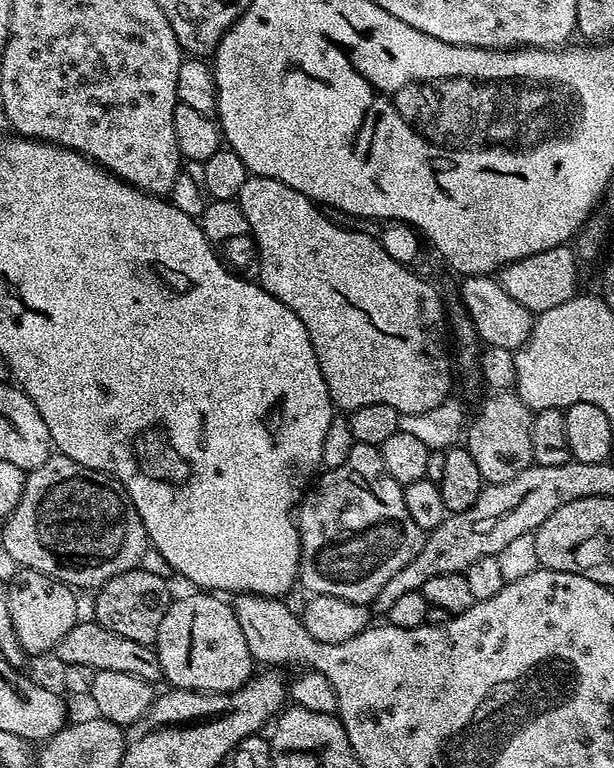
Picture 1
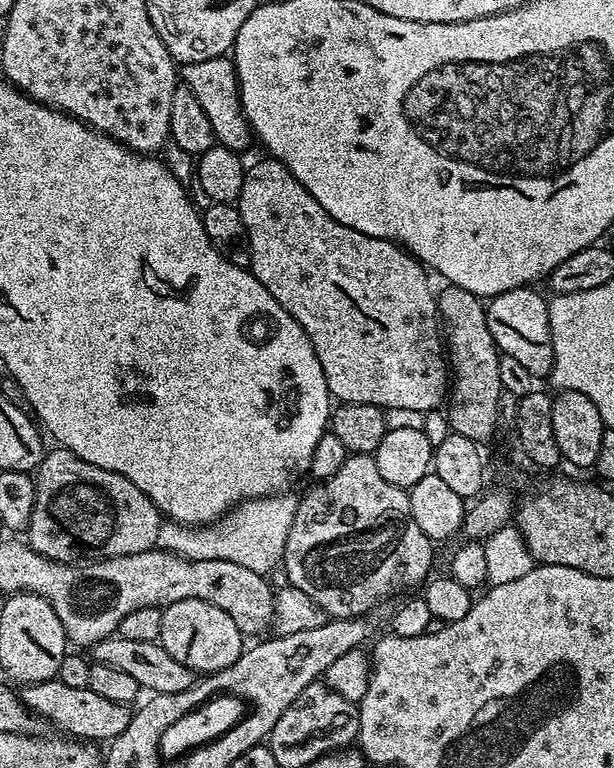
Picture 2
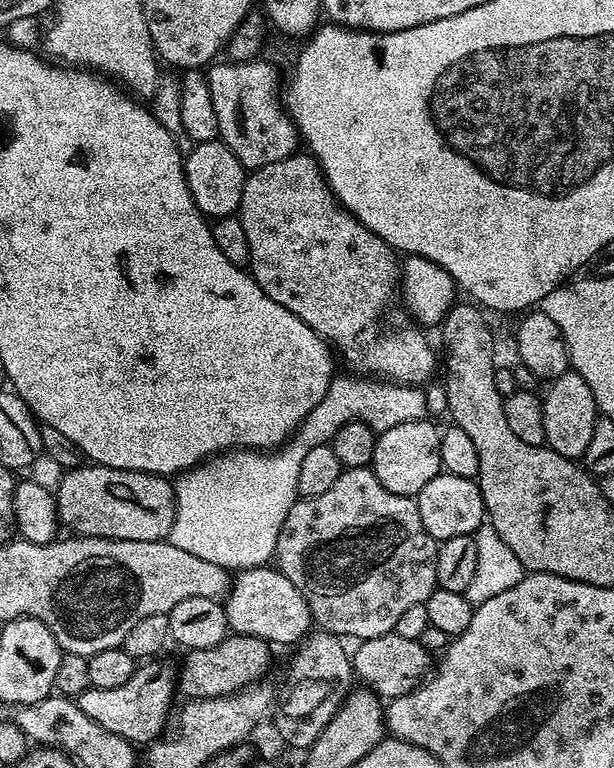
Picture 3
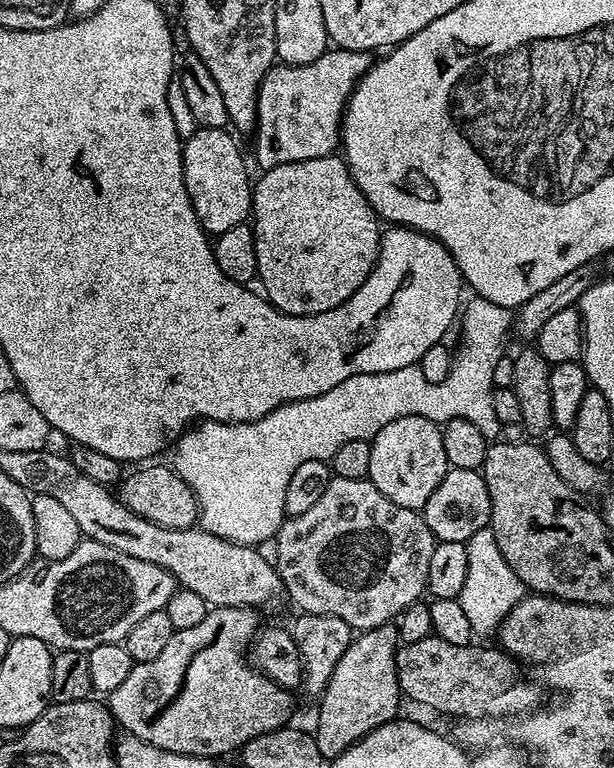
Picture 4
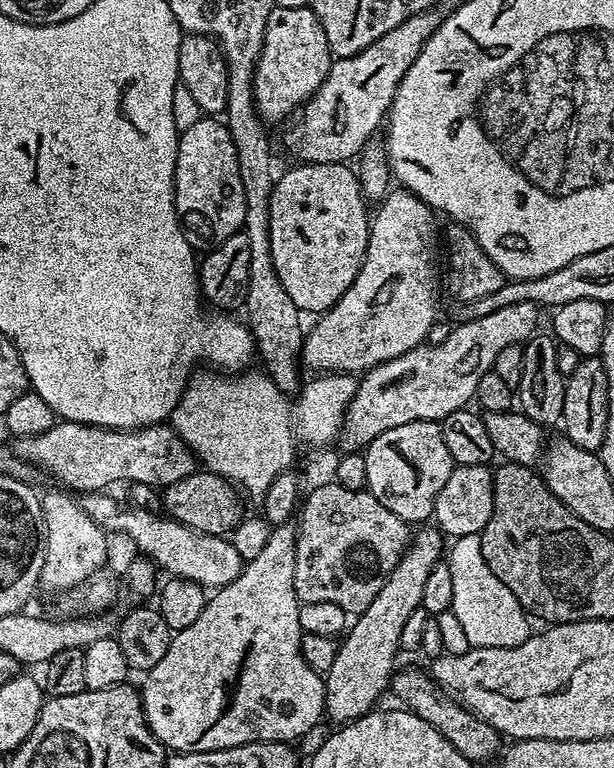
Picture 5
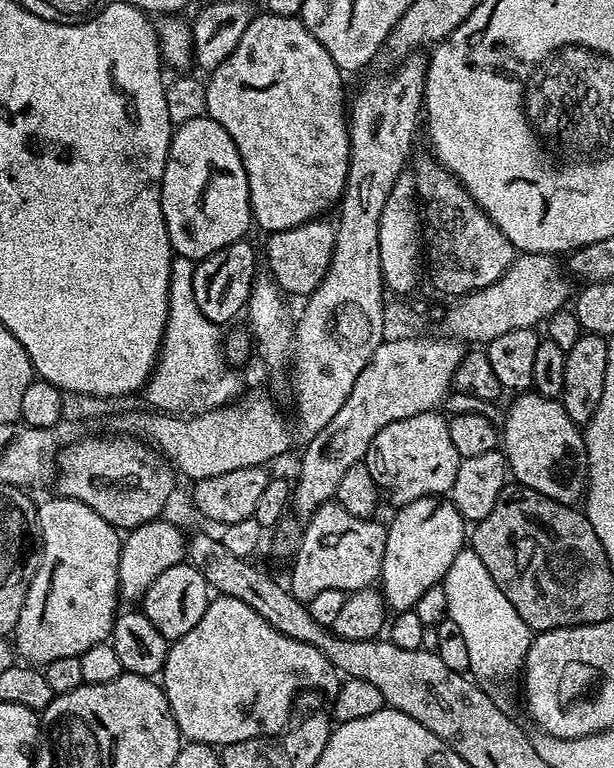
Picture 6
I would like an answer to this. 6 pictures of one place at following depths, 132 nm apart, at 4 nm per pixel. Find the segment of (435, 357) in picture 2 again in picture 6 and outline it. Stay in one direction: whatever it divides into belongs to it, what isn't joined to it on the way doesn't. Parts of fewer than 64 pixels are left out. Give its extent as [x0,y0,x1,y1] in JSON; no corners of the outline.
[264,218,336,298]

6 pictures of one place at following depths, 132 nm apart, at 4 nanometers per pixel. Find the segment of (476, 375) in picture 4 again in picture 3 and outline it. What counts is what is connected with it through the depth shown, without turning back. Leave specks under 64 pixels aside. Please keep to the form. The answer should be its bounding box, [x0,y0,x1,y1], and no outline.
[166,374,429,570]

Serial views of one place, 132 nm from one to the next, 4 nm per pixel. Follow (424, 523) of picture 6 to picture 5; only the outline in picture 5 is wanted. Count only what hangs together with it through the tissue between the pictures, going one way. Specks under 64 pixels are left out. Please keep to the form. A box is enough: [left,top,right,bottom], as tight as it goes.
[324,526,446,725]

